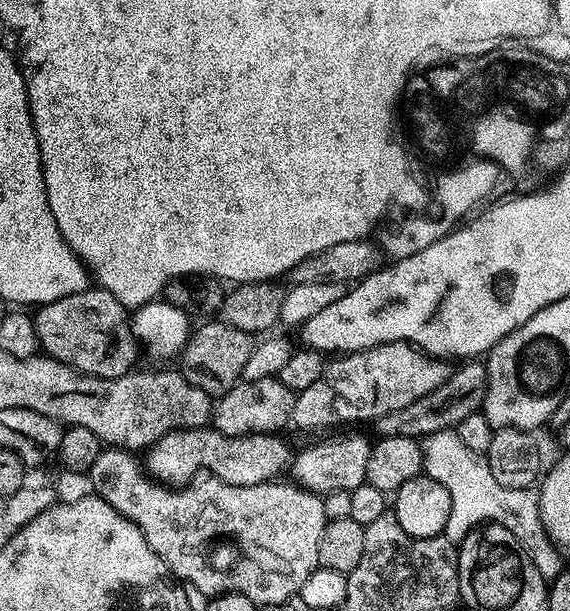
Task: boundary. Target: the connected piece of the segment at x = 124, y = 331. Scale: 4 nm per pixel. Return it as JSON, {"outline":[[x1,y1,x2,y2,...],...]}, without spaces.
{"outline":[[100,285,88,291,71,293,59,301,40,304,33,315,35,333,39,333,41,351,51,359,100,379,130,374,139,349,131,328,131,319,121,302]]}

